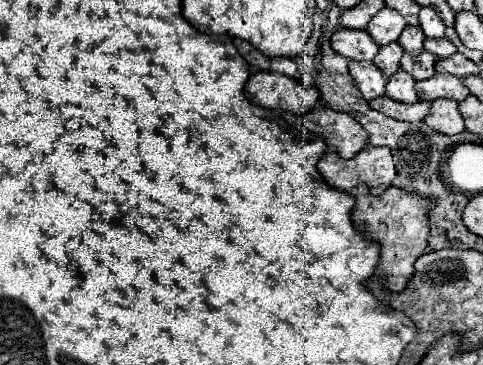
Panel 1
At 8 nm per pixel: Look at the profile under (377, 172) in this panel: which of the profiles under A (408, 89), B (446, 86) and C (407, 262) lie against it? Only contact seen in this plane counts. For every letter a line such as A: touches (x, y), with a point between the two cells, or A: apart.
A: apart
B: apart
C: touches (369, 189)

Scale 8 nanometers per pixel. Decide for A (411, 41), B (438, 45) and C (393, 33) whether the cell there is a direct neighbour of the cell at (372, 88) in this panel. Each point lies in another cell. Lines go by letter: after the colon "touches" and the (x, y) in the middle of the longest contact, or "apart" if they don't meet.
A: apart
B: apart
C: apart

